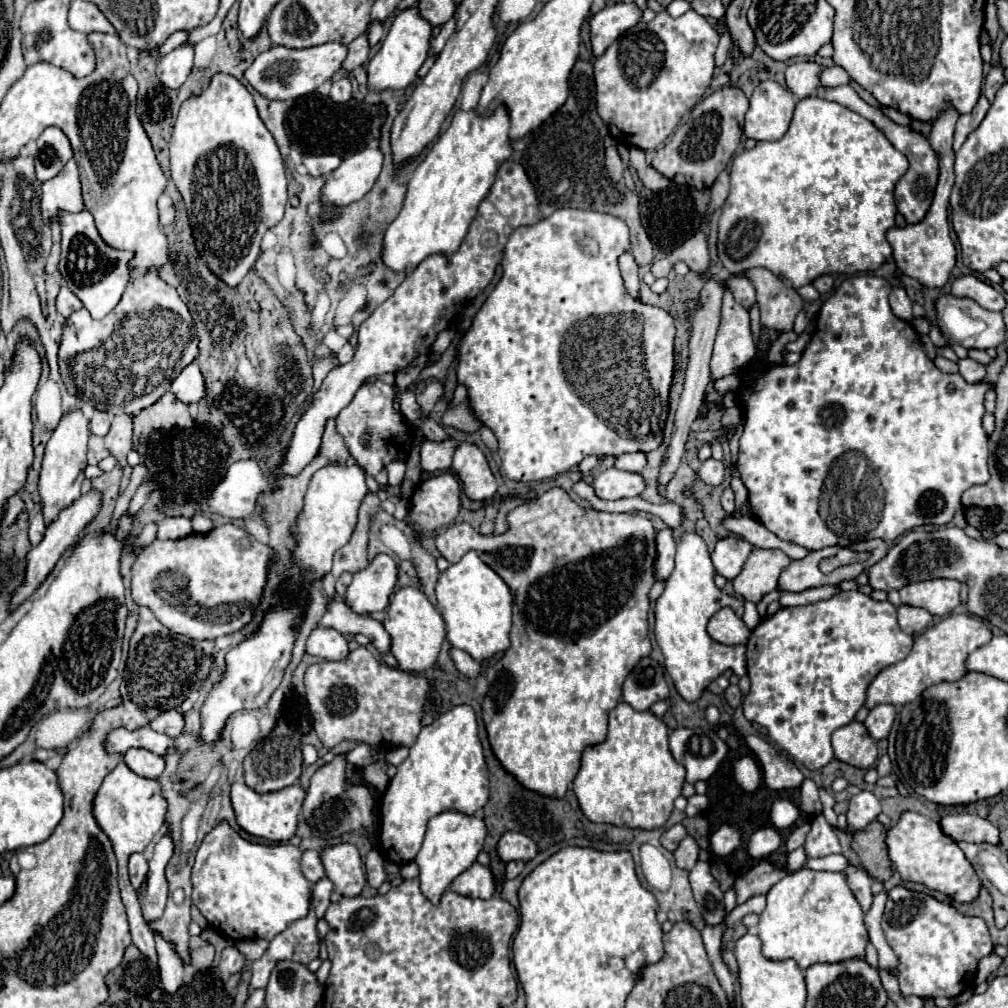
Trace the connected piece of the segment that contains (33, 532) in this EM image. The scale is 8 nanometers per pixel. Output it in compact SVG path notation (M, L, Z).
M37 514L33 520L31 520L31 526L29 526L29 540L31 540L31 546L37 546L41 542L45 534L45 522L43 522L43 514Z

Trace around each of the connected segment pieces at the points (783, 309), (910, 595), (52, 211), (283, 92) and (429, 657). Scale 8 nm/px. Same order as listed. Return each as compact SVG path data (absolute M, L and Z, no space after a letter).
M751 268L745 272L745 276L757 290L761 324L777 332L791 330L797 312L803 308L803 298L799 296L799 292L785 286L781 278L765 268Z
M937 578L927 582L913 582L899 590L901 602L909 606L919 606L935 616L945 616L961 602L961 584L949 578Z
M71 158L61 172L43 182L43 198L41 198L41 212L45 218L53 218L59 210L69 210L69 212L79 212L83 210L83 200L81 200L81 184L79 184L79 172L77 164Z
M327 42L315 48L293 50L285 46L271 46L267 52L259 54L255 62L243 72L245 80L269 100L293 100L313 92L325 80L329 80L341 68L341 62L347 54L347 46L337 42Z
M407 586L395 592L393 600L387 606L383 626L391 636L391 654L397 658L401 670L425 672L433 668L445 640L445 622L421 590Z

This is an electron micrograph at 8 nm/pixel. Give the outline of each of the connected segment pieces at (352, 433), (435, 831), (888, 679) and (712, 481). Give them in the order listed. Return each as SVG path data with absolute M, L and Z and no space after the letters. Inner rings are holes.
M377 380L371 384L363 384L351 404L345 406L337 416L339 434L345 438L351 456L357 460L357 464L361 464L361 468L365 468L369 476L377 476L393 460L407 460L415 444L415 434L409 430L403 414L395 410L393 398L395 390L385 382ZM365 434L369 436L367 442L361 440Z
M445 810L429 820L427 834L423 840L423 846L419 854L415 856L415 862L419 864L419 880L421 880L421 892L437 904L441 894L447 890L447 886L457 878L461 872L465 872L475 860L479 850L483 848L487 836L485 820L481 820L479 814L463 814L457 810Z
M953 614L941 620L939 624L929 626L925 632L921 632L915 638L913 650L907 658L903 658L897 664L891 664L889 668L881 670L877 678L867 688L867 708L873 708L877 704L893 704L903 706L907 702L913 702L925 688L939 684L939 682L957 682L961 676L965 676L969 670L965 668L965 660L969 652L975 652L977 648L989 644L993 638L993 632L989 626L971 614Z
M709 458L709 460L705 460L705 462L701 464L701 468L699 468L697 474L699 474L699 478L701 478L705 484L709 484L709 486L719 486L719 484L723 482L723 478L725 478L725 466L723 466L721 460Z

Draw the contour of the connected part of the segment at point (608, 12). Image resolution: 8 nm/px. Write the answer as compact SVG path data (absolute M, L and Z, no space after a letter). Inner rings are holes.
M607 4L591 18L591 48L593 58L601 58L605 50L641 18L641 10L635 4Z

